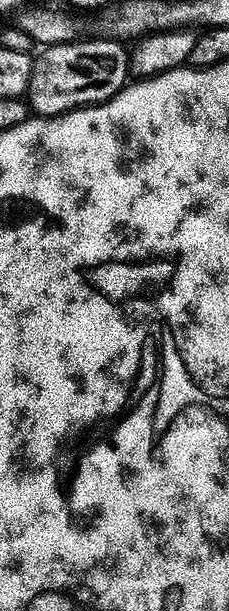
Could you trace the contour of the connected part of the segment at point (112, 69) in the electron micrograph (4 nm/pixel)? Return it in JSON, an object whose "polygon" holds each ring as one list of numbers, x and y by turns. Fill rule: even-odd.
{"polygon":[[78,39,72,43,57,43,52,47,46,48,45,54,40,58,36,58,33,79,31,81,31,87,27,94,27,100,31,106,32,112,36,114,37,117,62,117,65,113,72,113,74,109,84,109,86,107,96,107,99,105,104,105,105,102,109,101,113,97,116,97,122,89,126,88,131,81,131,53,128,48,124,49,117,41,109,41,113,39,101,39,105,41,85,41,89,39]]}

